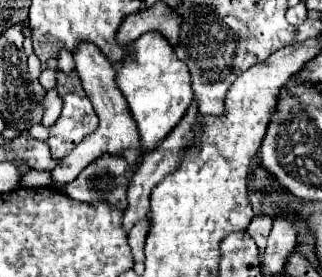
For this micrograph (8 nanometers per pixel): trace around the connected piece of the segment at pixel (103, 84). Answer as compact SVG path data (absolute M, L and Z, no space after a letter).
M82 43L82 47L78 47L78 51L74 53L74 61L76 61L76 71L78 77L82 79L84 91L88 95L88 99L94 105L94 111L100 117L100 125L98 129L86 137L70 155L66 155L62 159L62 163L52 171L54 175L54 183L70 183L76 179L76 175L88 165L92 163L92 159L98 159L98 155L114 155L114 157L124 157L132 169L136 169L140 165L140 135L138 135L138 127L130 115L128 103L122 95L122 91L116 85L116 67L90 43Z

